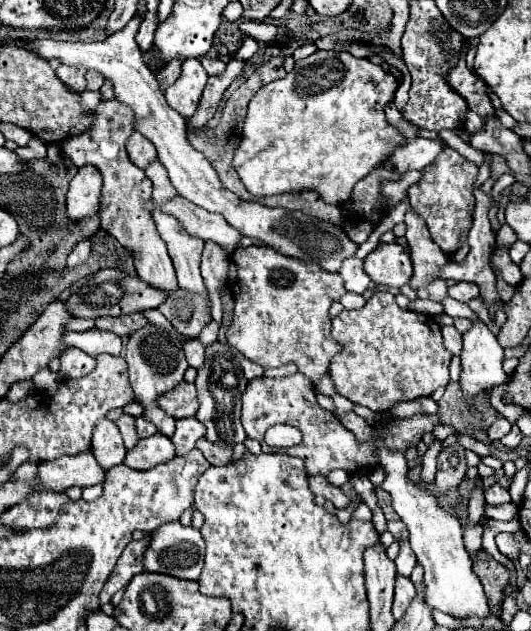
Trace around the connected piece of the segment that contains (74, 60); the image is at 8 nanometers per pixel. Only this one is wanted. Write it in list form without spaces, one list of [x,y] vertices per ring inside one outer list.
[[[135,16],[131,20],[131,24],[127,24],[127,28],[123,28],[123,32],[117,32],[115,36],[109,36],[103,42],[91,42],[91,44],[33,38],[33,40],[27,40],[27,50],[37,54],[39,58],[59,60],[61,64],[71,66],[71,68],[93,70],[93,72],[99,72],[105,80],[111,80],[113,90],[115,90],[115,100],[133,110],[133,114],[135,114],[133,128],[155,144],[159,162],[165,166],[165,170],[171,178],[171,184],[183,198],[187,198],[189,202],[193,202],[209,212],[219,212],[243,236],[255,238],[255,240],[263,242],[265,246],[273,248],[275,252],[281,252],[283,256],[297,258],[303,262],[315,262],[327,272],[337,272],[341,268],[341,262],[345,258],[355,256],[357,248],[359,248],[359,244],[353,242],[339,226],[335,226],[327,220],[307,216],[305,212],[293,212],[293,210],[285,210],[285,208],[269,208],[259,202],[241,200],[233,192],[229,192],[221,186],[213,166],[205,160],[205,156],[201,152],[197,152],[189,144],[185,118],[179,116],[173,108],[169,108],[163,92],[159,90],[155,74],[143,64],[143,54],[135,42],[139,24],[141,24],[141,20],[139,20],[139,16]]]

